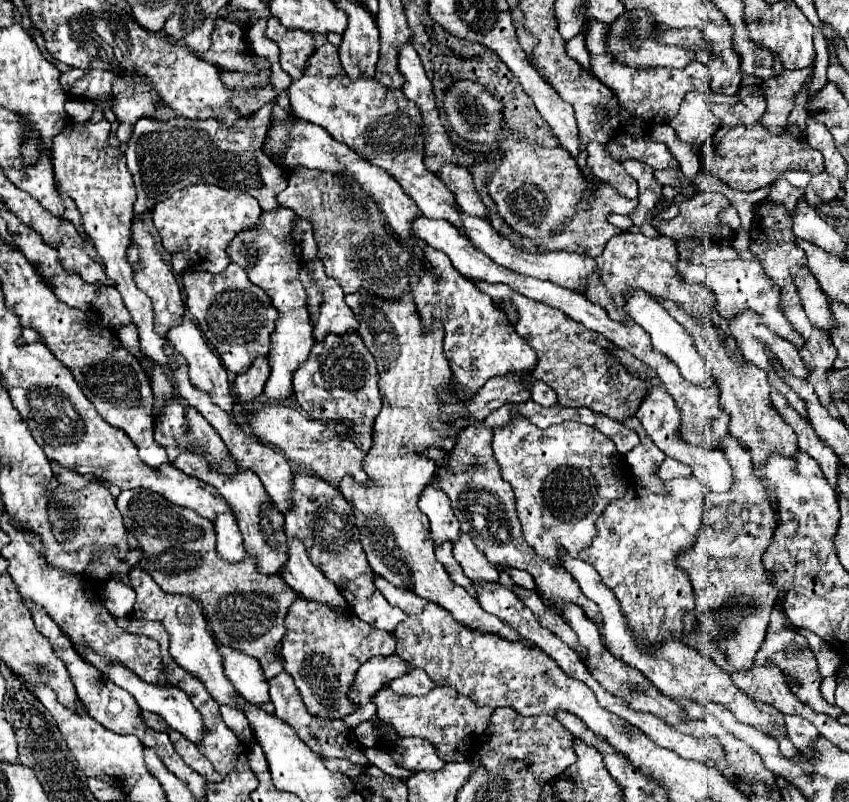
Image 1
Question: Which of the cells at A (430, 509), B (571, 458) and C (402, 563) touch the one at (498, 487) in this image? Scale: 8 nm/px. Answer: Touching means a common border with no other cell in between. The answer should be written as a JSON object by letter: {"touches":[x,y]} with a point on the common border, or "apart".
{"A":{"touches":[450,504]},"B":{"touches":[515,506]},"C":{"touches":[461,429]}}

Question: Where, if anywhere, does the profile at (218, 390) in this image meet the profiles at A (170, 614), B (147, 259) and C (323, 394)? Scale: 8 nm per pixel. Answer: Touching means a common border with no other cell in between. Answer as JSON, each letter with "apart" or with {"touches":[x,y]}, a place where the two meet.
{"A":"apart","B":{"touches":[173,326]},"C":"apart"}

